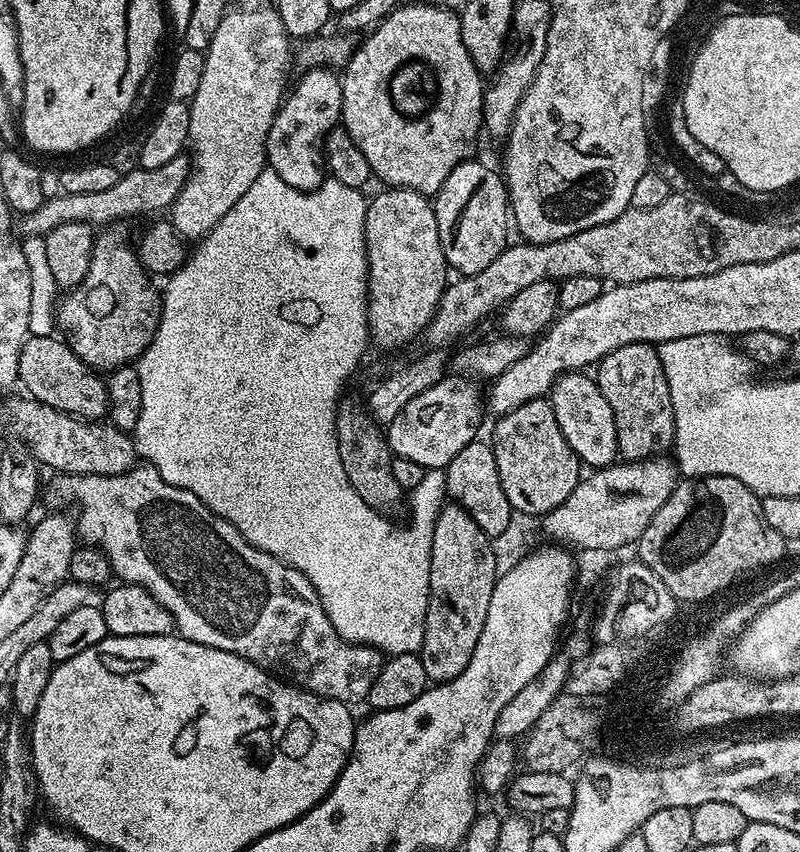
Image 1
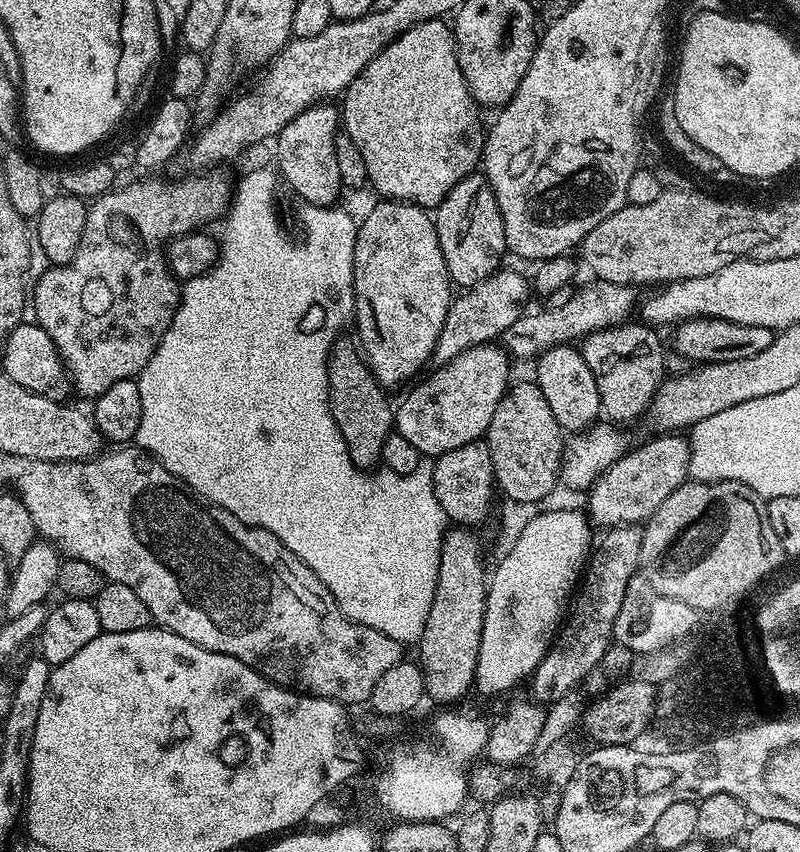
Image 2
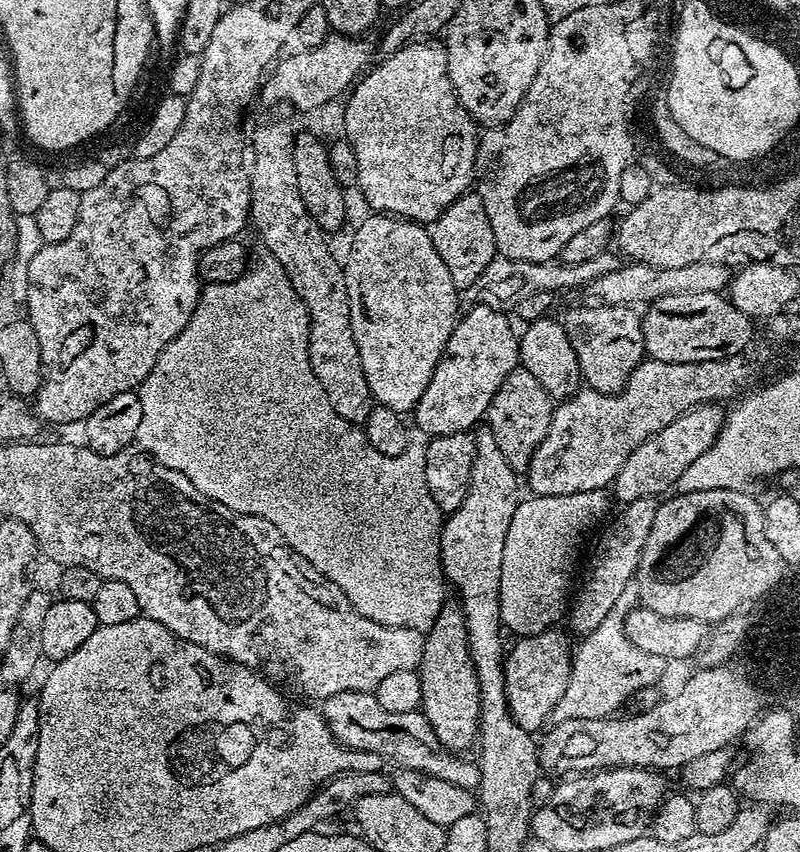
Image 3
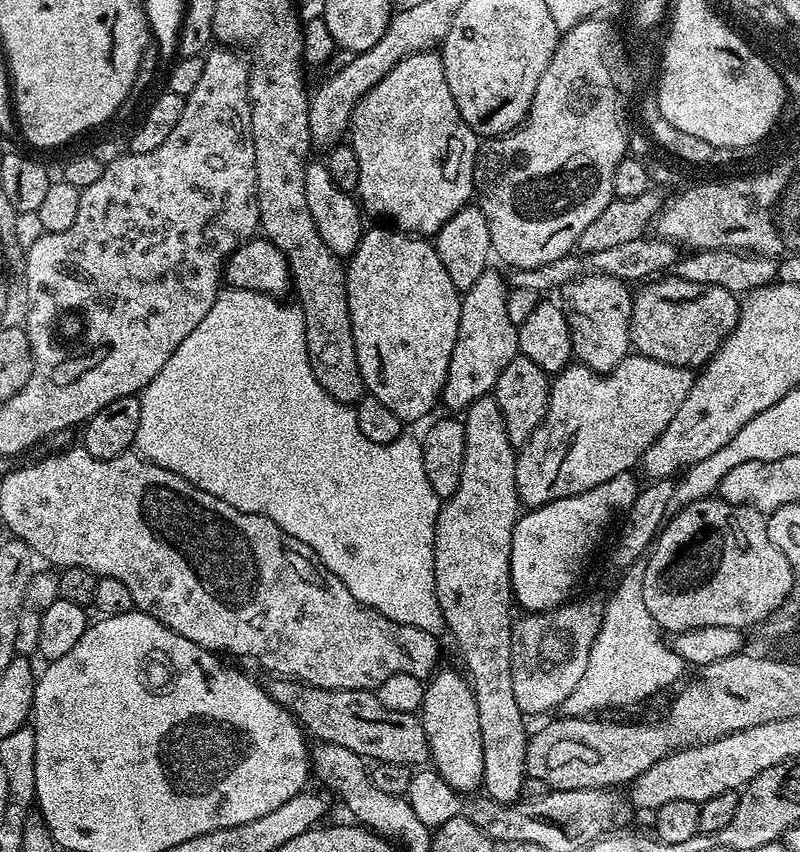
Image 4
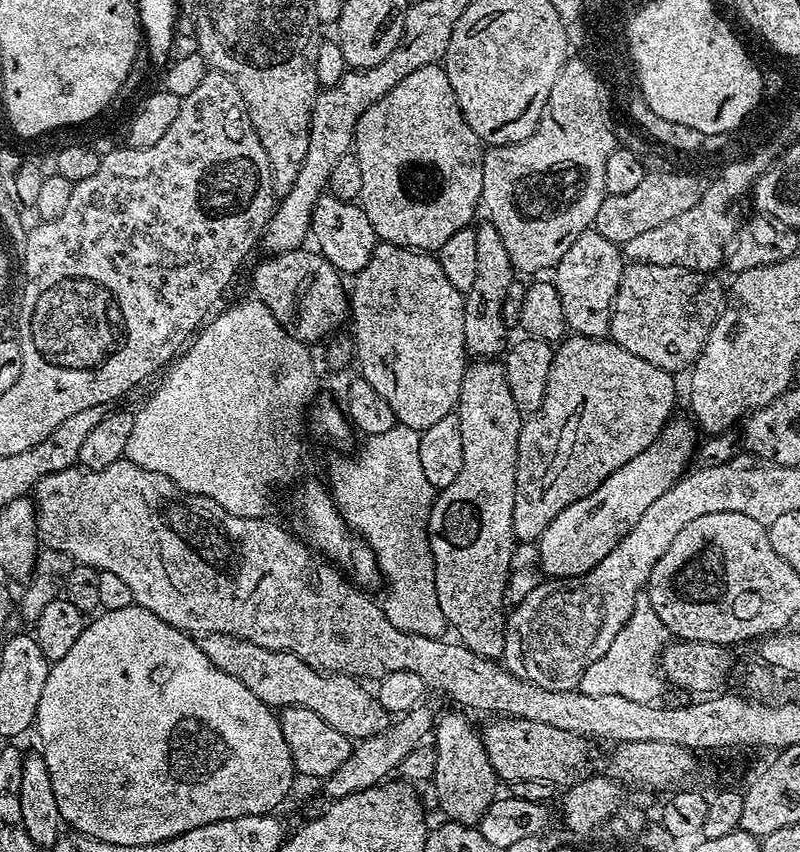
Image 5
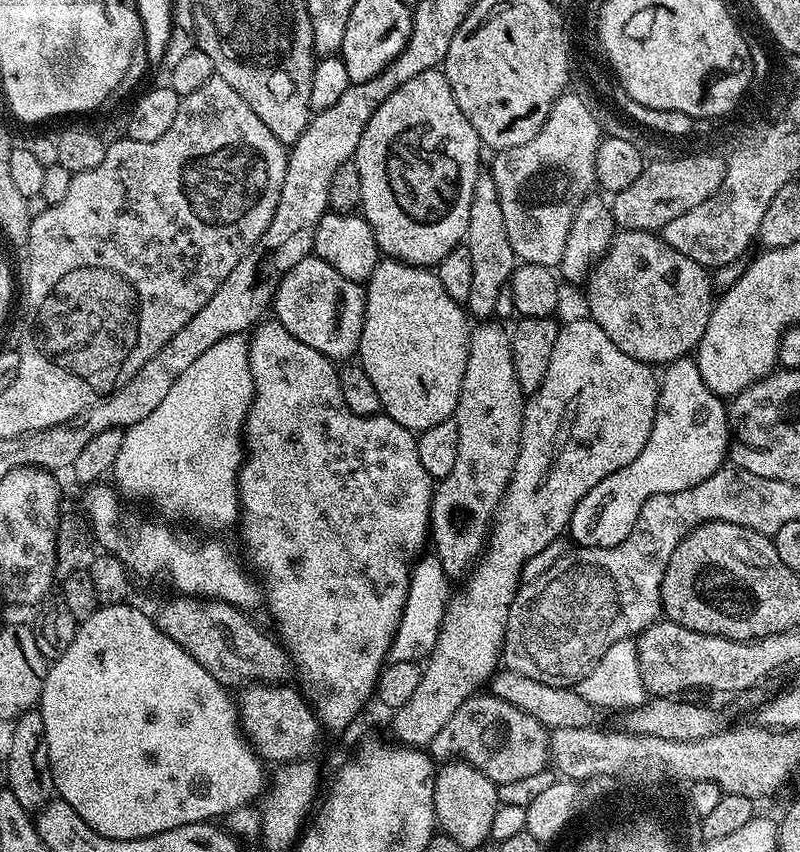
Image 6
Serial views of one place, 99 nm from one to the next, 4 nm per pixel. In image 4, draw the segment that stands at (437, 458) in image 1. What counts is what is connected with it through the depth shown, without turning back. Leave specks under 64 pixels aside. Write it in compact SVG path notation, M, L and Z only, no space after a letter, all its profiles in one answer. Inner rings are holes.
M489 270L463 293L458 339L450 354L450 366L444 383L442 404L446 407L467 410L474 401L489 395L495 389L498 374L502 374L502 370L506 370L506 366L510 366L510 362L518 355L518 328L507 314L509 289L503 275Z

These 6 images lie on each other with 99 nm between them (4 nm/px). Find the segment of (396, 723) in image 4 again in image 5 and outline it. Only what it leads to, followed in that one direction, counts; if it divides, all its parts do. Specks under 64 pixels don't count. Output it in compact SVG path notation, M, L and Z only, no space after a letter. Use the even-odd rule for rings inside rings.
M209 632L199 641L200 649L210 658L218 670L238 678L254 698L273 710L305 708L314 710L325 722L330 722L338 734L346 734L349 740L359 742L388 728L390 713L376 701L375 695L363 688L355 676L325 674L311 668L302 658L289 652L266 650L266 646L254 646L234 634Z

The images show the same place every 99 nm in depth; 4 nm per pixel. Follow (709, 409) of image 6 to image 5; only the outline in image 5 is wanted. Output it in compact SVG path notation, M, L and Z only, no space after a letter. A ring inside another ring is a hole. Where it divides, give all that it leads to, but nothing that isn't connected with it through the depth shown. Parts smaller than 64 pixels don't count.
M669 420L656 441L646 446L638 458L630 458L630 462L614 470L614 474L610 474L610 478L606 478L606 482L602 482L594 494L578 498L578 502L566 506L566 510L562 510L562 514L558 514L558 518L546 526L538 541L540 568L545 572L545 577L581 576L598 566L598 562L602 562L610 550L619 546L620 540L635 526L638 518L646 514L646 509L685 475L698 437L697 429L685 420Z

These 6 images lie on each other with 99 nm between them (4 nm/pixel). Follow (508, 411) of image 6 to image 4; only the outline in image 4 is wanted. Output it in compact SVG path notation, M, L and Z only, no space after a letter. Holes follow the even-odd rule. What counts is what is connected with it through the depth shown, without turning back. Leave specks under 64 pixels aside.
M486 395L476 400L463 417L466 434L466 454L462 462L462 478L458 490L440 505L434 530L434 582L438 594L438 606L444 615L447 631L452 631L456 648L464 655L464 668L478 702L478 726L482 726L482 750L484 751L483 791L500 804L514 804L521 799L526 773L524 759L528 749L529 729L524 729L526 714L514 702L514 678L512 677L512 625L514 597L510 554L512 535L522 512L520 495L516 489L517 449L506 434L506 422L498 402Z

